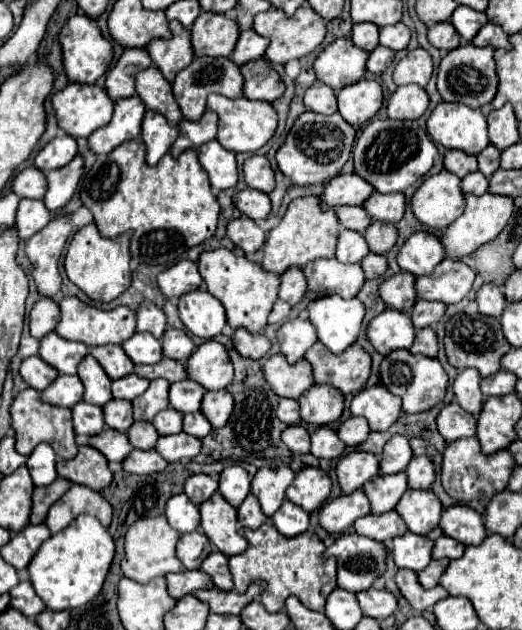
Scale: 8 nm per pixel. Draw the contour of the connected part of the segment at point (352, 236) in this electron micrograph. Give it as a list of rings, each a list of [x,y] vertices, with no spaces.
[[[342,227],[340,237],[338,237],[338,249],[336,249],[336,259],[342,263],[360,263],[370,249],[366,247],[366,237],[358,231],[346,231]]]

